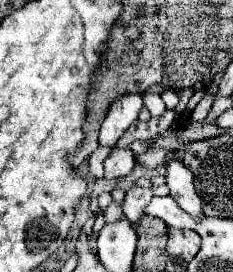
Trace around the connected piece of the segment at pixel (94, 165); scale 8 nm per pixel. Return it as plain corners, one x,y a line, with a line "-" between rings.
100,145
100,147
88,157
88,171
90,171
90,175
92,175
94,179
102,179
102,175
104,175
102,163
104,163
104,159
108,157
108,153
110,153
110,149

